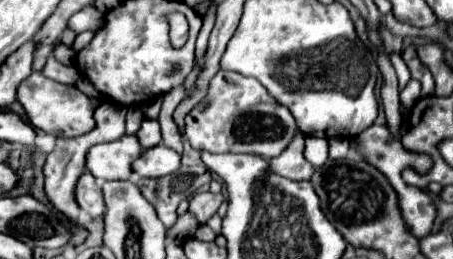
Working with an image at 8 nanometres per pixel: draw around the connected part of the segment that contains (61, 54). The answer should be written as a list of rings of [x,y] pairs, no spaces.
[[[57,44],[57,46],[53,46],[53,56],[59,60],[59,62],[65,62],[65,64],[71,64],[73,62],[73,56],[75,56],[75,52],[69,48],[69,46],[65,46],[65,44]]]

